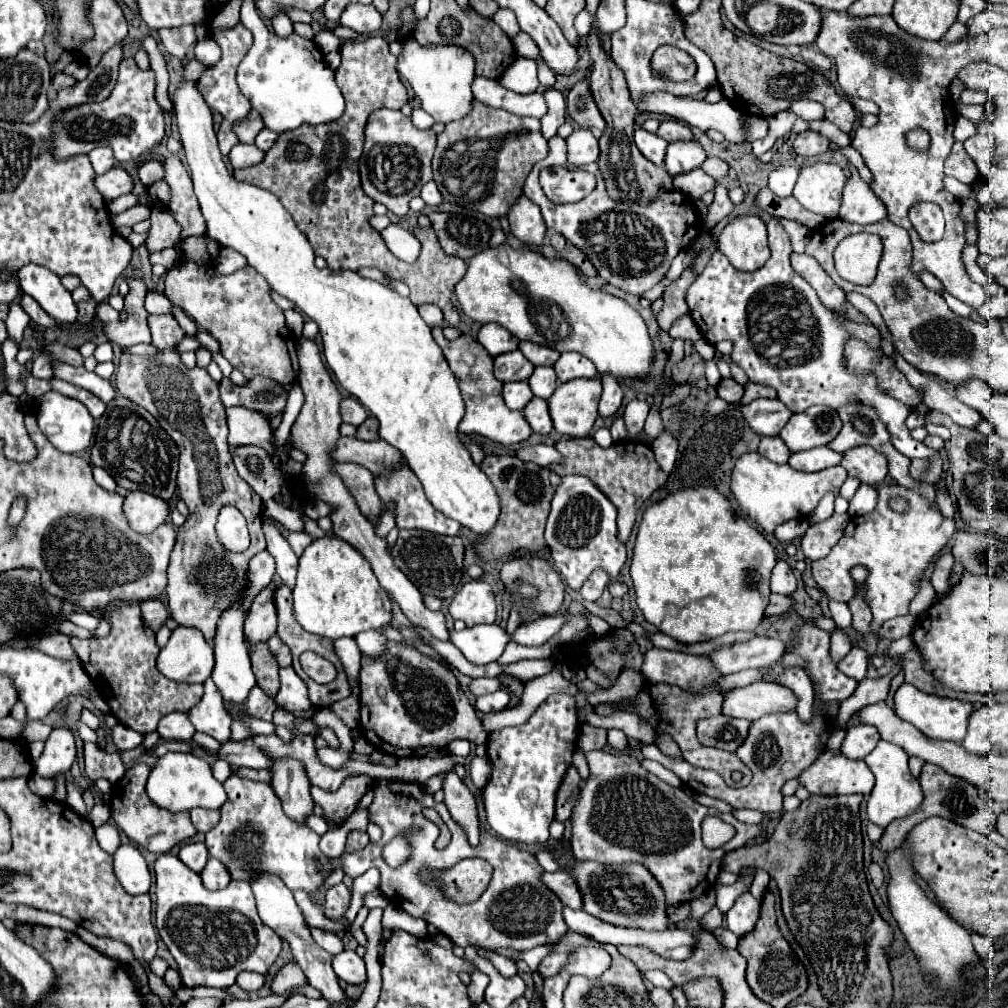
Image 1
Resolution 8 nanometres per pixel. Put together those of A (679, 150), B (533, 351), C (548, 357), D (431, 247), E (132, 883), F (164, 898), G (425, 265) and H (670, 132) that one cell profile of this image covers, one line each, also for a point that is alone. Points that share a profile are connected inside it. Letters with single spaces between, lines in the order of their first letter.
A
B C
D G
E
F
H

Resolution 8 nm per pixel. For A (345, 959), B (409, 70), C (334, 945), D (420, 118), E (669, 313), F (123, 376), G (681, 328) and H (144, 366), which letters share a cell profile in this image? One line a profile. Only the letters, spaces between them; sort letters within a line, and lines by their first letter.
A
B
C
D
E
F H
G

